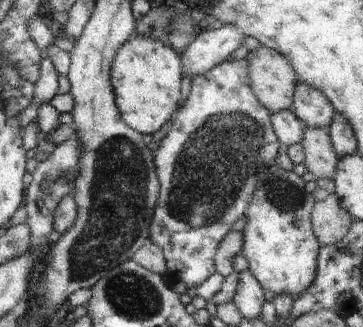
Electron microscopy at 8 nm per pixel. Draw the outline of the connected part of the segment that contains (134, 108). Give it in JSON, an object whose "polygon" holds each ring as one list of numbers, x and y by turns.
{"polygon":[[136,33,134,38,127,40,115,56,114,68,111,68,115,102,122,112,123,120,143,134,155,134,167,126,180,109,183,72,182,57,177,56,174,48,158,37]]}

